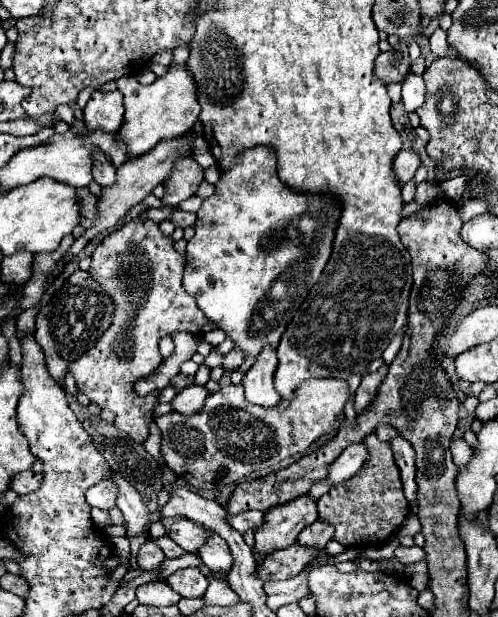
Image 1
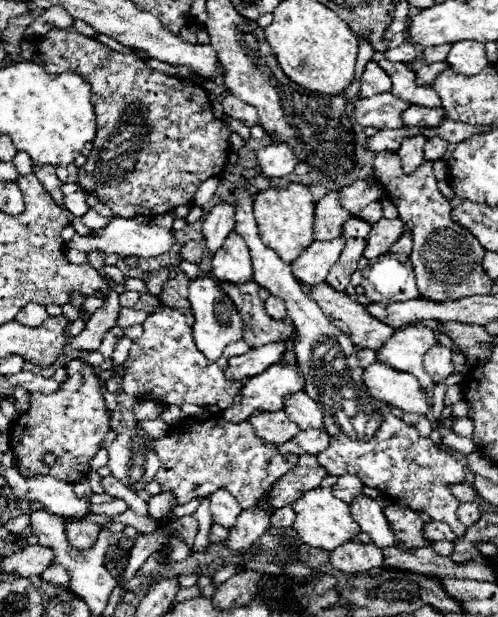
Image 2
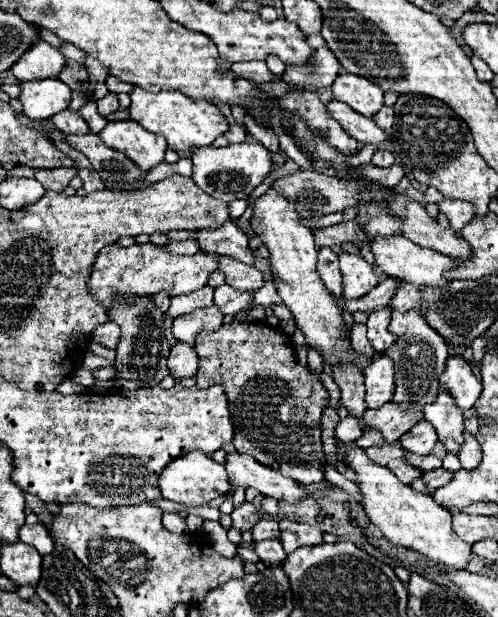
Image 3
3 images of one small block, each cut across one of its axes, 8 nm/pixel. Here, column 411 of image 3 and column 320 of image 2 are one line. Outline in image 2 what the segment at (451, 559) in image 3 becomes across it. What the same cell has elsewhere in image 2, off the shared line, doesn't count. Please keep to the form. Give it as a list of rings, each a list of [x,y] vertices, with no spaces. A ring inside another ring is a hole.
[[[312,488],[308,490],[302,498],[298,498],[292,504],[294,512],[296,512],[296,520],[292,524],[292,528],[298,532],[298,536],[314,548],[322,548],[322,550],[334,550],[344,542],[350,542],[354,536],[360,534],[360,526],[354,522],[350,506],[342,500],[338,500],[332,494],[332,488]]]

